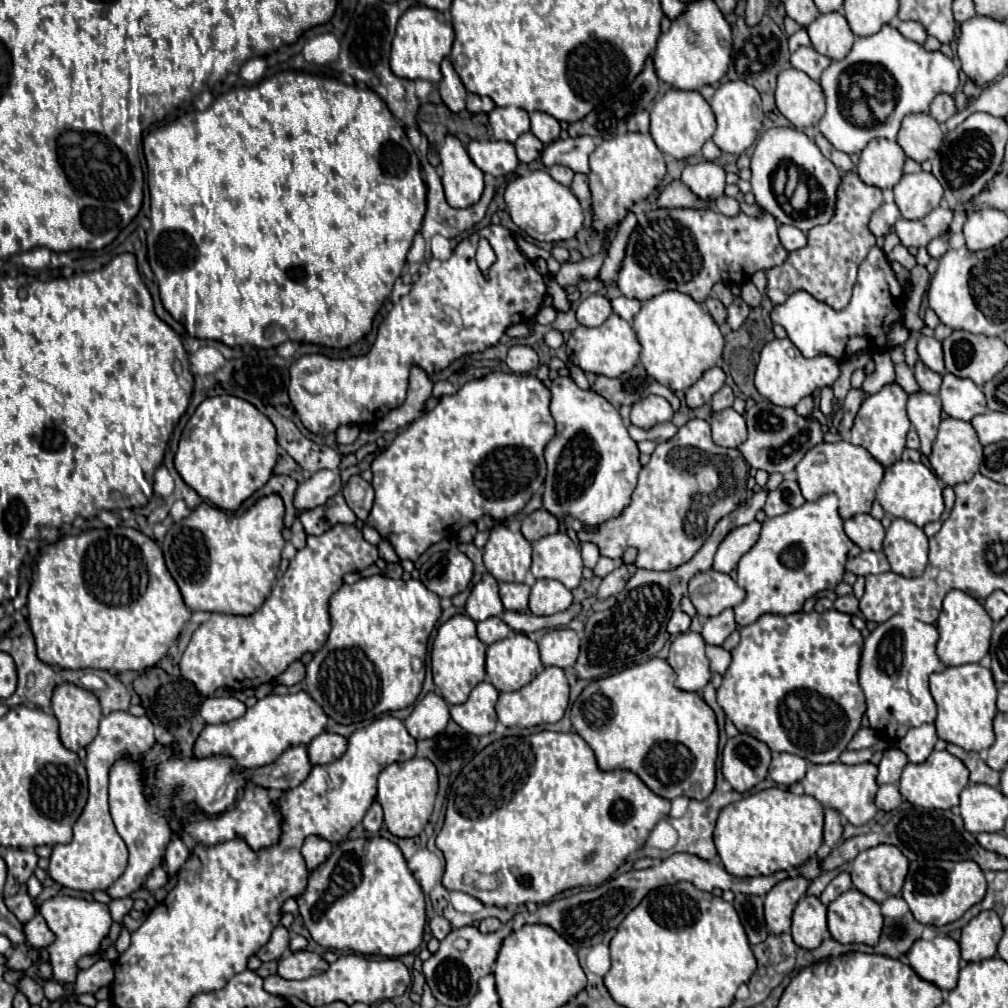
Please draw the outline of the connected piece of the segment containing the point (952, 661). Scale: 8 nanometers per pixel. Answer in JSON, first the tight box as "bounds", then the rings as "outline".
{"bounds":[937,589,993,665],"outline":[[[951,589],[943,599],[943,609],[937,619],[939,641],[937,641],[937,655],[945,665],[965,665],[965,663],[979,663],[989,653],[991,643],[991,629],[993,621],[983,609],[983,605],[967,595],[965,591]]]}

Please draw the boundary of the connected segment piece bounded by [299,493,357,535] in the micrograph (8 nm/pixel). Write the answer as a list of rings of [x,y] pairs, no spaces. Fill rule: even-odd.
[[[339,493],[339,495],[331,497],[325,505],[317,505],[313,509],[305,509],[305,513],[299,513],[299,521],[307,535],[321,535],[337,523],[353,525],[357,521],[357,517],[347,507],[343,495]]]

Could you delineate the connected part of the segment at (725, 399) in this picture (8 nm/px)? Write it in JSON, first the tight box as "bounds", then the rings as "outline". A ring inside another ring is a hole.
{"bounds":[711,385,733,411],"outline":[[[723,385],[715,395],[713,395],[713,399],[711,399],[711,409],[713,411],[723,411],[723,409],[727,409],[727,407],[731,407],[733,405],[733,391],[731,391],[731,387],[729,385]]]}

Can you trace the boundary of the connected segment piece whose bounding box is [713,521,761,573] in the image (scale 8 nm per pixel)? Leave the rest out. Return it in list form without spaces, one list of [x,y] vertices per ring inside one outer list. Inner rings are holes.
[[[757,521],[733,529],[717,549],[713,569],[721,573],[731,573],[737,567],[741,555],[745,555],[757,543],[759,531],[761,531],[761,523]]]

